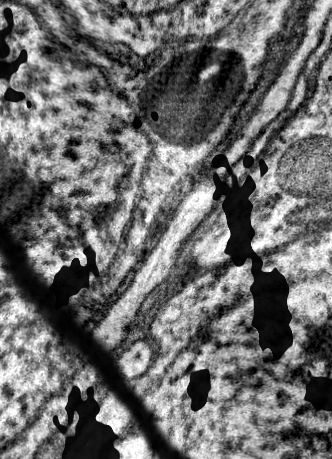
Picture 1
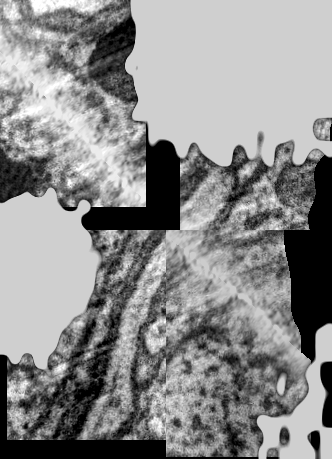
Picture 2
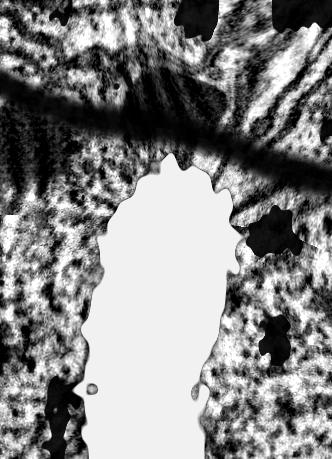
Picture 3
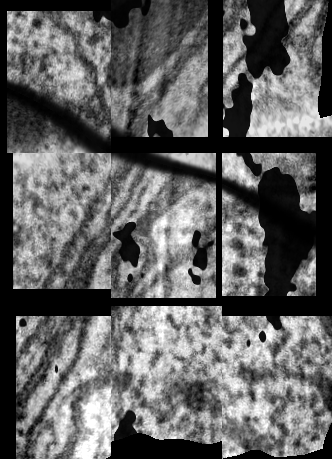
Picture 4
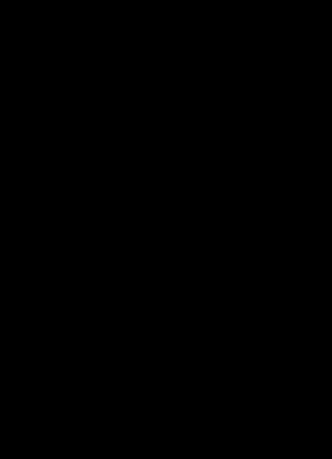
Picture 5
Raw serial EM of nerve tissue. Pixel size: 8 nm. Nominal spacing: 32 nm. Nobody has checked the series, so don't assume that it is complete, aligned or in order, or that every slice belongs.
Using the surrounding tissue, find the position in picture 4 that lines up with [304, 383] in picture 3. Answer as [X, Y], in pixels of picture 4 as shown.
[268, 350]

